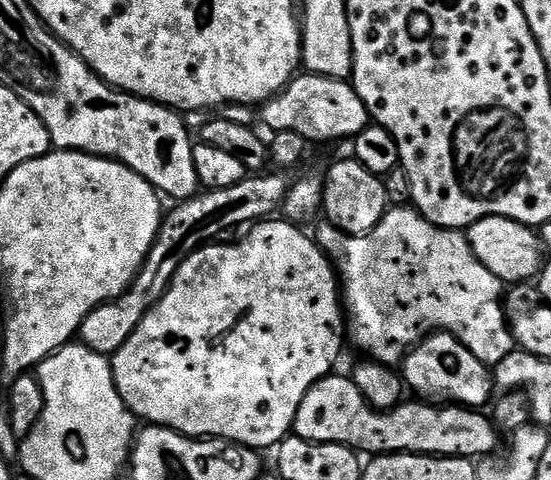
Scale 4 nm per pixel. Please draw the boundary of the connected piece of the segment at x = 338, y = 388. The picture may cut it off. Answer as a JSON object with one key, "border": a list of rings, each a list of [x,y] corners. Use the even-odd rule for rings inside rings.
{"border":[[[328,375],[313,386],[297,407],[294,436],[313,443],[341,443],[363,455],[426,453],[436,457],[490,458],[499,445],[500,430],[483,411],[440,407],[435,403],[407,405],[380,411],[368,405],[350,376]]]}

